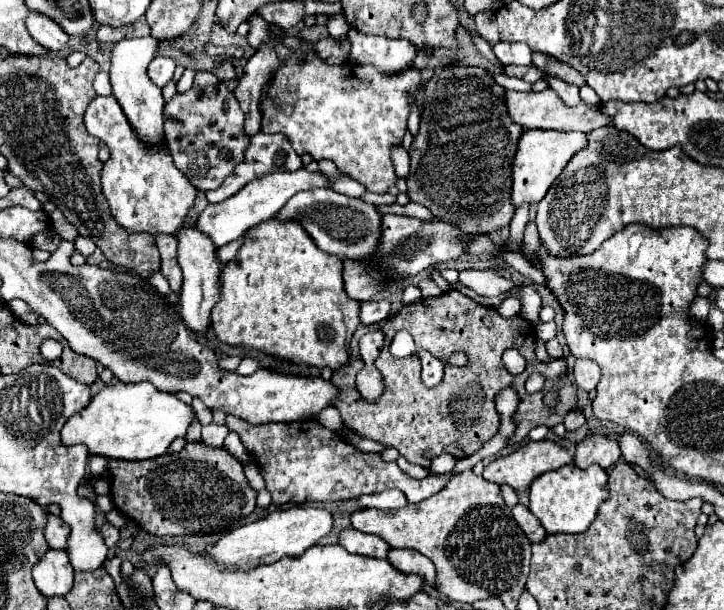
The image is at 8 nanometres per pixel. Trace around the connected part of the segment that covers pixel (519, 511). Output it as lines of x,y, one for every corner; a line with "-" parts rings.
518,504
518,506
512,508
512,514
514,514
514,520
524,530
524,534
528,536
530,542
536,544
536,542
542,542
542,538
546,538
546,530
542,528
542,524
538,522
538,518
528,508
524,508
522,504

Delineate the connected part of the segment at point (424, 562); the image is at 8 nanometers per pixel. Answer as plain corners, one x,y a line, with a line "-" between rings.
392,548
388,562
392,562
400,572
406,574
418,574
424,578
424,582
432,588
436,588
436,570
434,564
422,556
416,550
408,550
408,548

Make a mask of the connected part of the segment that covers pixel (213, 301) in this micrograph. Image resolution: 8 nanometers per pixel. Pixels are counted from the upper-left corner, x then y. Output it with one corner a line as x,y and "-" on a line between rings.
194,224
182,226
176,234
178,240
178,264
182,268
184,280
180,290
180,316
184,324
194,334
206,334
210,330
210,312
220,300
220,274
224,270
224,264
218,260
218,248
206,234
202,234

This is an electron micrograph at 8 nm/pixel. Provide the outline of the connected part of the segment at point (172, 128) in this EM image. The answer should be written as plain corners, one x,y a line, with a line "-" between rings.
196,72
194,86
186,94
176,94
166,106
166,140
174,166
198,190
216,190
224,178
244,160
250,138
242,132
244,112
232,92
212,72

